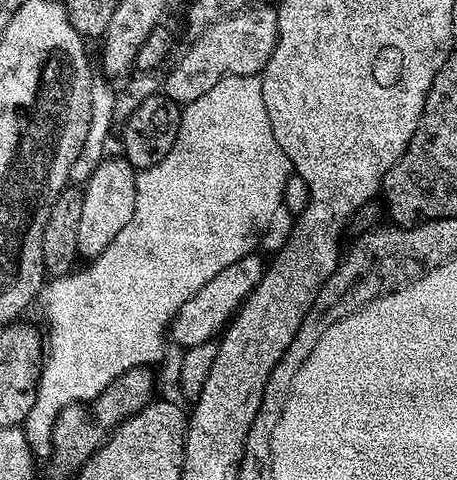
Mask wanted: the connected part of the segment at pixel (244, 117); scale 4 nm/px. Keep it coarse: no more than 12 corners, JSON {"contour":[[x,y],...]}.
{"contour":[[261,77],[182,107],[113,244],[39,291],[25,423],[162,360],[292,174]]}

